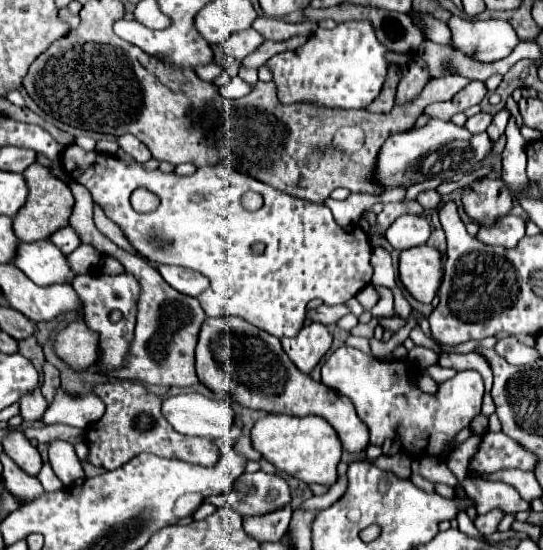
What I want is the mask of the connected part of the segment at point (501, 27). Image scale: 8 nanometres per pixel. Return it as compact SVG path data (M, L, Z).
M452 16L448 28L452 32L450 48L478 62L502 60L520 42L506 20L468 20Z

